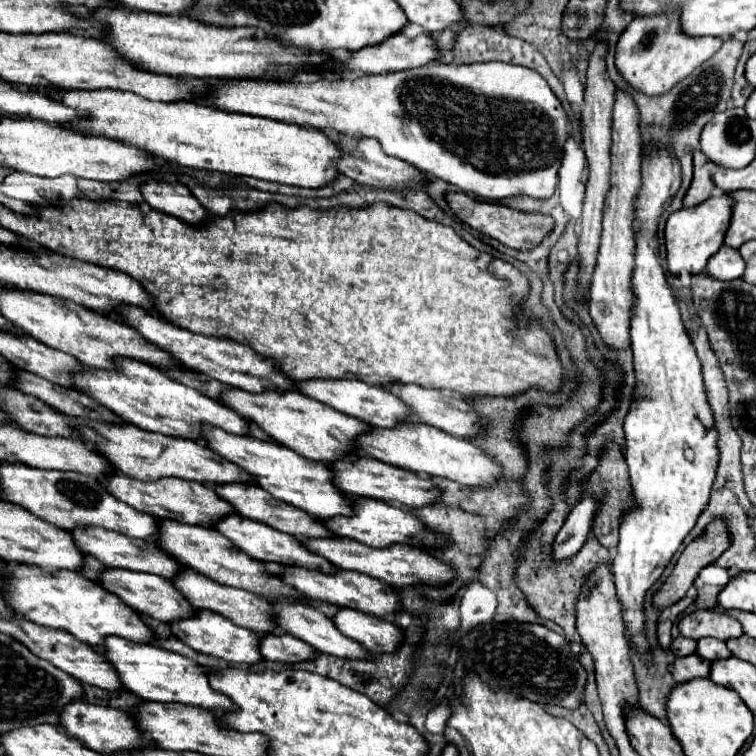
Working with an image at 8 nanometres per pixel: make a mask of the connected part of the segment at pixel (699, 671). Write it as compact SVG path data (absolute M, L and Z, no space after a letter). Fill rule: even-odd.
M699 655L675 659L675 663L673 663L675 683L687 683L697 677L709 677L709 673L711 673L711 663L707 659L701 659Z

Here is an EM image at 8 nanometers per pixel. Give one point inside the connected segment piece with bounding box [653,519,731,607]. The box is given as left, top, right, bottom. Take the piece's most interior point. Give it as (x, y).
(709, 546)

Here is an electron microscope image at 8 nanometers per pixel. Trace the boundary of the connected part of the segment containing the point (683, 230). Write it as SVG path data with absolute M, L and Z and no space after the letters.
M717 191L713 197L709 197L705 203L689 209L681 209L677 213L671 213L665 225L665 247L667 247L667 265L673 275L679 275L683 269L689 273L701 273L709 261L711 255L719 251L719 247L725 241L725 233L731 223L733 213L733 199L729 193Z

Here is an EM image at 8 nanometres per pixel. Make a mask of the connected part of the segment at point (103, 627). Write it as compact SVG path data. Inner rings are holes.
M9 563L9 569L13 571L13 575L9 575L9 579L5 581L1 595L5 595L7 603L13 603L13 607L19 609L19 615L37 625L67 631L77 641L87 643L95 649L105 647L107 635L117 635L133 643L151 643L157 637L155 631L143 623L137 611L121 603L117 595L109 593L107 589L99 587L79 573L61 571L61 575L41 575L37 567L15 563Z

